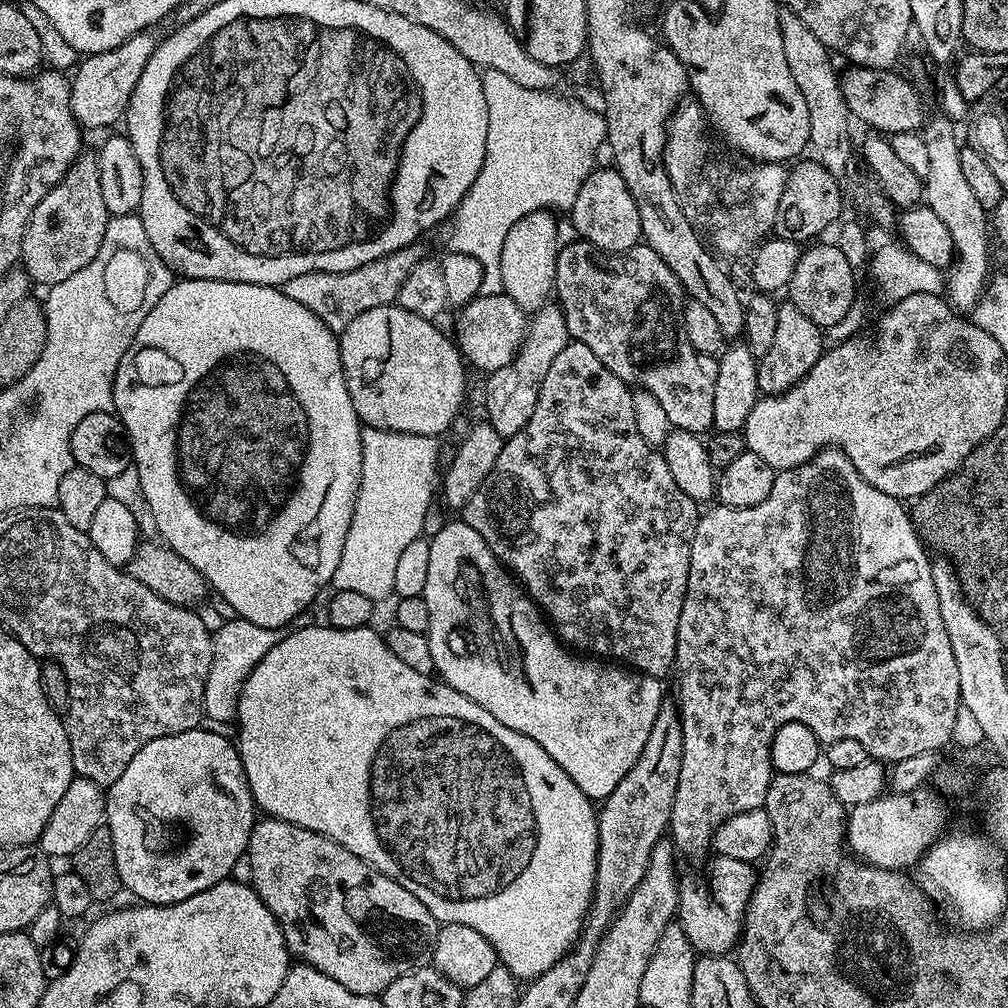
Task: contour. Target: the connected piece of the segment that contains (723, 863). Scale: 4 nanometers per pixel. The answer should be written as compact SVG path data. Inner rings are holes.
M719 854L713 855L711 860L712 865L708 868L708 884L700 876L679 877L680 889L676 902L676 916L681 930L686 934L686 938L690 938L697 953L705 956L723 956L731 953L740 939L744 926L744 913L748 910L752 889L756 886L758 876L755 871L752 873L753 865L747 860L726 858Z

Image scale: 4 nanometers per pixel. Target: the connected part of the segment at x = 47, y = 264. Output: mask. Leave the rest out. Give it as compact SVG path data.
M81 151L58 182L58 186L51 188L46 194L46 198L42 198L42 202L38 202L38 206L34 206L32 217L28 220L24 231L19 258L23 271L27 272L29 281L33 285L51 286L62 282L65 276L78 274L78 270L82 270L82 266L90 266L90 262L94 262L94 258L102 246L102 238L106 238L106 226L110 217L106 210L106 201L102 199L102 182L98 178L96 158L95 151Z

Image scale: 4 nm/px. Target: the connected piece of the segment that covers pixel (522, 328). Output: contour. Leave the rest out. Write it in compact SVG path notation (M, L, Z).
M503 292L493 296L478 295L459 309L455 316L454 343L465 361L471 367L473 364L481 374L507 366L516 356L521 342L524 341L524 333L528 330L529 317L519 308L517 302Z

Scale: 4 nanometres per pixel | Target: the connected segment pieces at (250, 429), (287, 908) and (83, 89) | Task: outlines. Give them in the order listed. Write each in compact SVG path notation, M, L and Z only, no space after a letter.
M177 279L170 286L170 290L166 290L166 294L158 298L154 310L146 314L142 326L138 326L138 334L134 334L134 342L130 342L126 354L122 354L122 362L118 362L118 370L114 378L114 412L124 423L124 429L128 431L128 439L132 441L132 459L141 478L142 491L156 519L159 539L169 548L174 549L179 556L186 558L186 562L190 562L190 566L194 566L194 570L198 570L198 574L202 574L207 580L209 589L214 590L215 595L224 599L237 617L252 622L255 626L284 630L291 625L298 614L302 614L308 607L317 603L316 595L324 587L327 589L331 585L334 570L338 570L338 558L342 558L342 546L346 546L346 530L350 530L350 518L354 518L354 506L362 478L362 434L360 433L362 425L354 410L354 402L350 402L350 390L346 390L346 374L342 370L337 333L331 332L314 313L306 310L306 306L294 302L294 298L286 298L286 294L279 287L266 284L239 284L225 280Z
M257 819L250 834L246 864L252 867L251 887L256 889L257 894L262 898L262 902L266 902L270 914L274 914L274 918L284 935L289 953L297 961L308 964L314 970L326 974L326 978L334 978L338 982L338 986L346 986L346 990L350 990L354 994L379 997L380 993L386 990L386 986L390 986L390 982L394 982L394 978L398 978L407 972L413 972L415 968L425 967L431 961L438 922L430 914L430 910L426 906L422 906L422 902L418 902L418 898L414 898L414 894L410 894L410 890L403 888L397 880L391 880L386 874L372 868L362 858L350 854L350 850L346 850L329 836L324 836L321 832L314 830L306 830L302 826L294 826L285 820Z
M152 30L139 32L122 42L122 46L114 46L114 50L93 52L81 59L84 61L70 76L70 110L81 129L108 128L125 119L134 86L138 86L138 78L142 78L142 70L146 70L146 62L150 62L150 54L156 49L156 34Z

